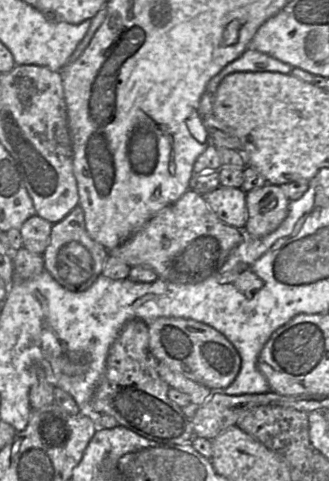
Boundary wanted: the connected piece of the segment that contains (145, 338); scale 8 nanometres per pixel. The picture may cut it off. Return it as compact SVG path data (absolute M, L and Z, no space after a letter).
M140 319L128 321L109 349L104 374L90 402L91 409L93 413L114 417L120 426L149 440L165 444L187 444L194 437L191 419L168 397L170 386L160 377L157 370L158 362L149 348L148 324Z

